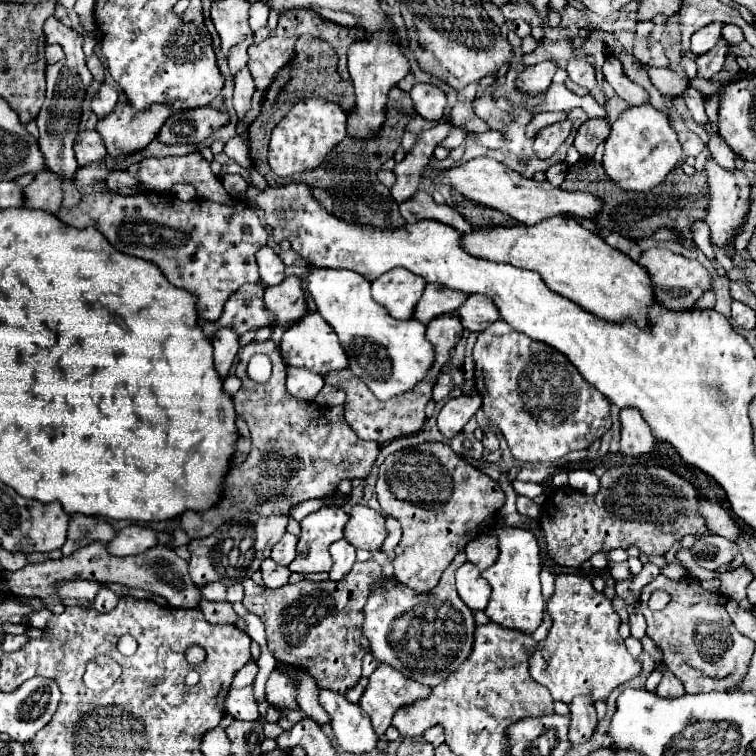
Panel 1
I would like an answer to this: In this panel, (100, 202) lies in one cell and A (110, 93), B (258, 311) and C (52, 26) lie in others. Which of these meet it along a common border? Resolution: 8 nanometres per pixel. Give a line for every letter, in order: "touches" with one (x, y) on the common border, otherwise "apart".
A: apart
B: touches (226, 300)
C: touches (75, 207)

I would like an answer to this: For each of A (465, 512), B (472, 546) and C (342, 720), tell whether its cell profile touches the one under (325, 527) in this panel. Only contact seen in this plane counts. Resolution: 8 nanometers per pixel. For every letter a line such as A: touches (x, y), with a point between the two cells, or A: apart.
A: apart
B: apart
C: apart

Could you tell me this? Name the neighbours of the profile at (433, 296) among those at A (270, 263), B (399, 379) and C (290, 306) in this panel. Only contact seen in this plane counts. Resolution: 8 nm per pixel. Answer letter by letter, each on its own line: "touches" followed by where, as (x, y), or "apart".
A: apart
B: touches (418, 320)
C: apart

